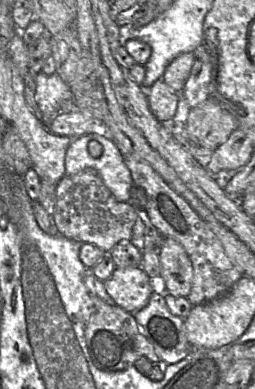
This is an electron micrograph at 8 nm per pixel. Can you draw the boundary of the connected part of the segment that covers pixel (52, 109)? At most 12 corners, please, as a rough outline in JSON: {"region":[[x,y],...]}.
{"region":[[40,72],[35,101],[45,117],[56,118],[63,102],[73,99],[56,72]]}

